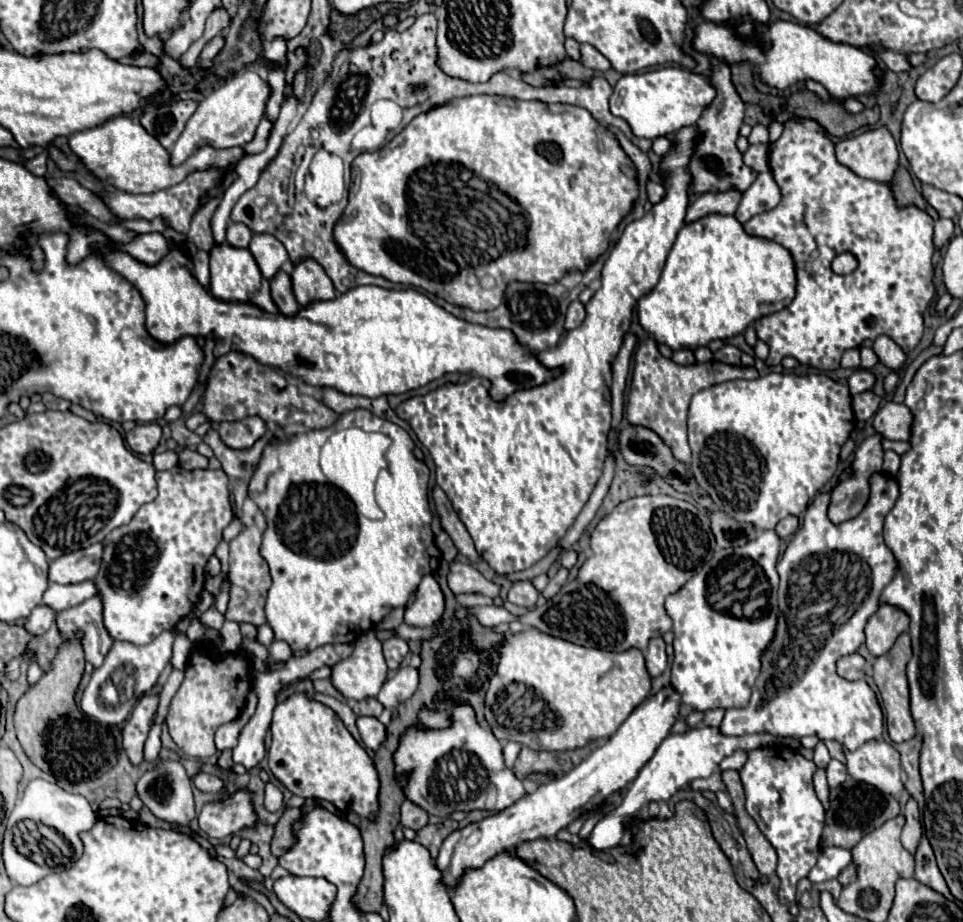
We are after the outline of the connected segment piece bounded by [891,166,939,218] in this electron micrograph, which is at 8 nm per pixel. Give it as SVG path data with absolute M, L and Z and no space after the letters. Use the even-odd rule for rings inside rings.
M899 166L899 168L895 170L895 176L893 176L893 180L891 180L891 190L893 190L895 200L897 200L899 206L909 206L909 204L913 204L913 206L929 212L933 218L939 218L939 214L937 214L937 212L925 202L925 198L919 194L919 190L917 190L915 184L913 184L911 174L909 174L903 166Z

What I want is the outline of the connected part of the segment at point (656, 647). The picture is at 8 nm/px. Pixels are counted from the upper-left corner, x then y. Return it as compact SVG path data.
M653 638L649 642L649 650L645 654L645 662L647 662L647 670L649 670L651 678L659 676L667 668L667 654L665 654L663 638Z

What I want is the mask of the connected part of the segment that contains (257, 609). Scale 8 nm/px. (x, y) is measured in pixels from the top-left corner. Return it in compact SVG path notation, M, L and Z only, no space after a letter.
M261 512L255 514L255 522L239 532L237 538L229 542L229 604L225 610L225 618L233 622L249 622L253 626L265 624L265 600L267 590L271 586L269 566L265 564L265 558L259 554L261 536L265 532L265 518Z

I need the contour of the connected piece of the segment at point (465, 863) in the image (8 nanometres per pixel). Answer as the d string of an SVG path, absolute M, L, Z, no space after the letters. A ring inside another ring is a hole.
M665 688L639 704L619 726L619 730L571 772L551 780L549 784L541 784L535 792L525 794L519 802L503 812L473 822L463 830L455 830L445 838L437 856L437 868L443 872L443 882L447 886L457 884L467 868L481 868L489 858L515 848L519 842L555 838L555 834L577 820L577 816L595 810L609 794L627 788L635 780L637 772L649 762L649 756L653 756L657 744L669 736L669 730L677 718L679 694L673 692L673 688Z

